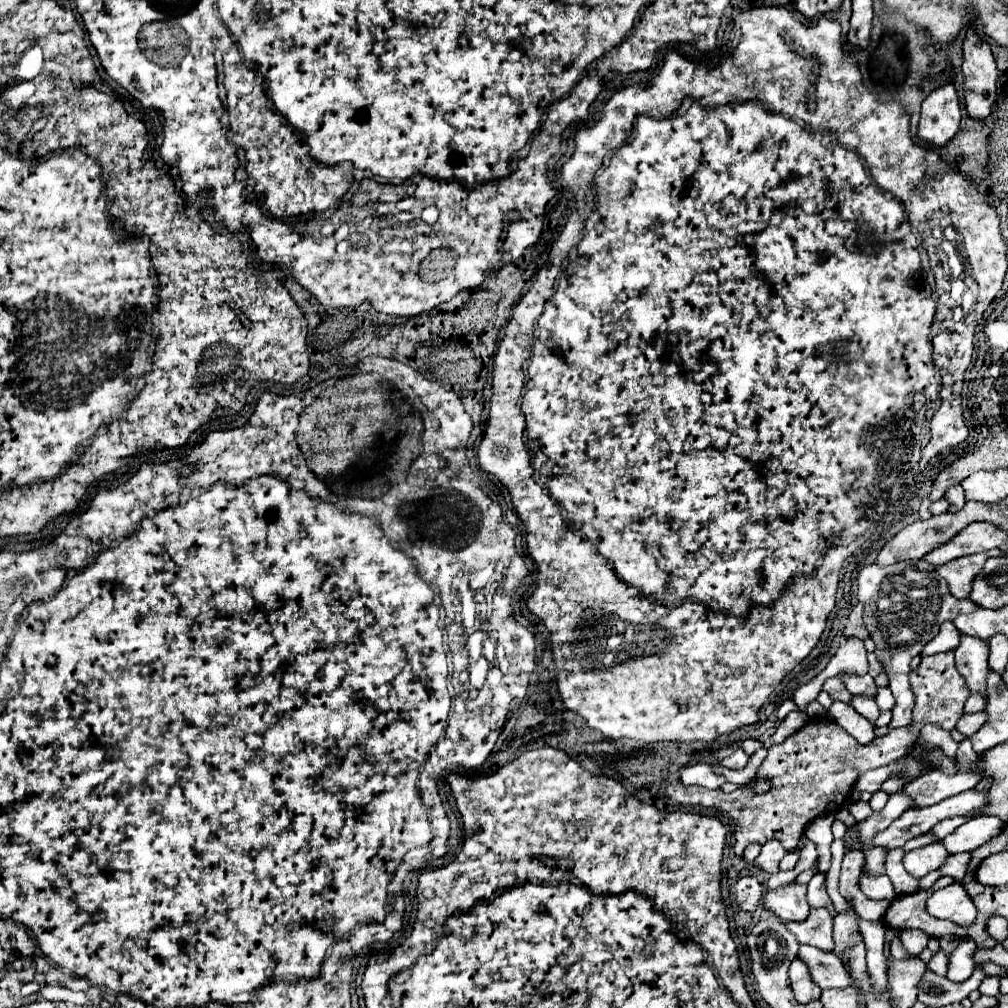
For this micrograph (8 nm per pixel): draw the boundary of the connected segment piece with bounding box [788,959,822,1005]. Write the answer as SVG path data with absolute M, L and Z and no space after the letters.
M800 959L792 961L788 973L790 973L790 987L792 987L794 999L798 1003L806 1005L806 1003L810 1003L810 1001L814 1001L814 999L820 997L822 989L818 989L812 983L812 979L808 979L808 969L804 967L804 963L800 963Z

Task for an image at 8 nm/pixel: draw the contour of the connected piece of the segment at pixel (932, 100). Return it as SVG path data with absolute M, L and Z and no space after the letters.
M952 83L932 91L922 103L920 123L918 123L918 137L936 145L944 147L960 127L960 99Z

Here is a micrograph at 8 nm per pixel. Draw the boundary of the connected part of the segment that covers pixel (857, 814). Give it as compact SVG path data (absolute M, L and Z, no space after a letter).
M856 801L856 803L848 803L846 805L846 809L850 811L850 815L860 823L860 821L866 821L868 817L870 817L870 813L872 813L872 809L870 809L870 805L868 803L864 803L864 801Z

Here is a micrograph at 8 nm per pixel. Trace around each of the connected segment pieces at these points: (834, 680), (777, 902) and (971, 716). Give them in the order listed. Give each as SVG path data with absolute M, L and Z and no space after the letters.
M830 677L824 683L824 691L832 697L832 699L840 699L840 701L848 701L850 703L850 691L844 687L844 683L840 681L840 677Z
M790 883L776 891L768 891L762 905L782 921L804 921L810 909L806 903L806 885Z
M978 711L978 713L964 713L964 715L960 717L956 729L958 729L960 733L964 733L966 737L970 737L970 733L978 731L978 729L984 725L984 719L986 719L984 711Z

